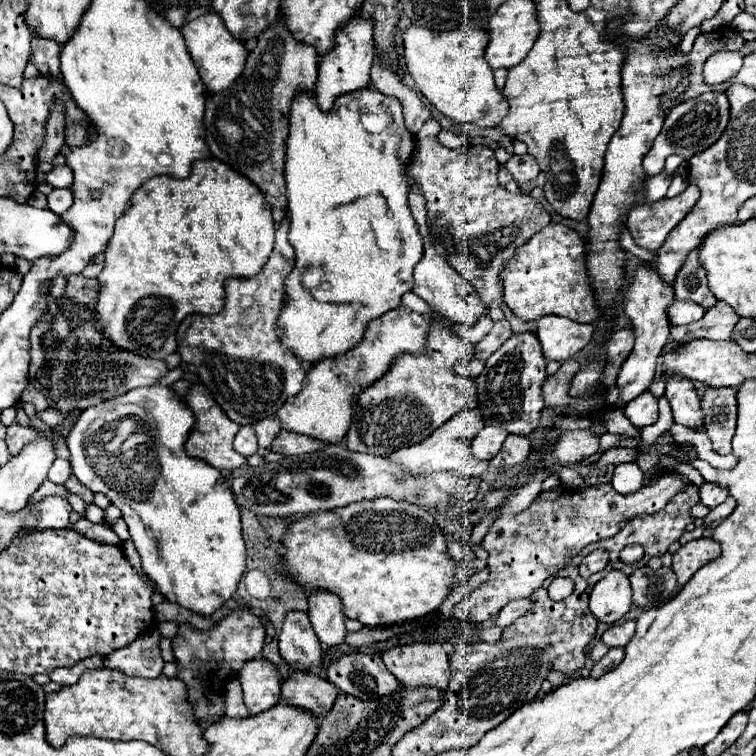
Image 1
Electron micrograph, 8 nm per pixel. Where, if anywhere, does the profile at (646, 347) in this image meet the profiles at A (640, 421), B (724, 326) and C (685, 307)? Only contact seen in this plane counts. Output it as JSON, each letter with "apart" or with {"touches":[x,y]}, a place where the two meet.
{"A":{"touches":[635,398]},"B":{"touches":[669,333]},"C":{"touches":[667,313]}}

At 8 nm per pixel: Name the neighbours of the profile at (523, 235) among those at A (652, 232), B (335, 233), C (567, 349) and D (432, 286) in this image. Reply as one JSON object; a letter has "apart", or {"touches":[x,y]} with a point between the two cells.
{"A":"apart","B":{"touches":[406,172]},"C":"apart","D":{"touches":[465,280]}}

